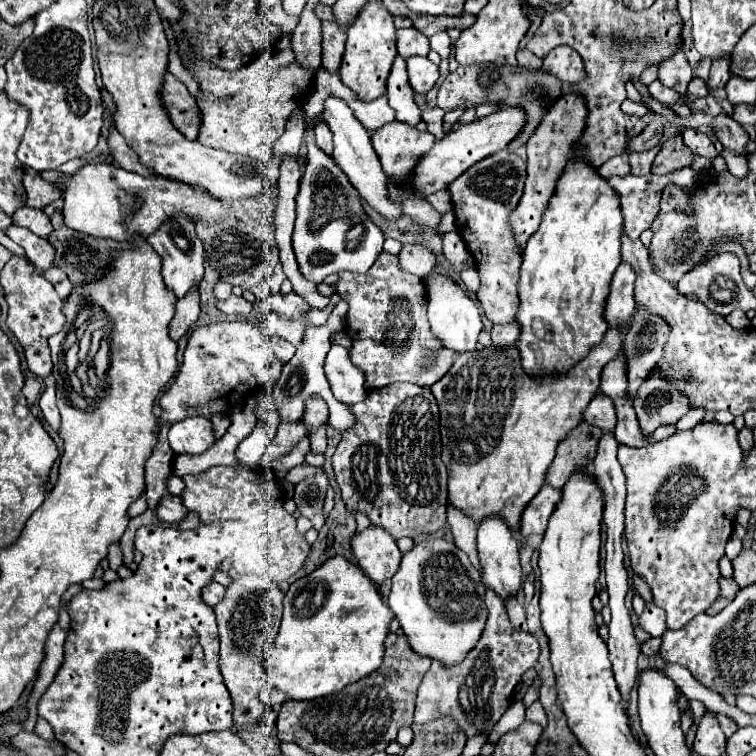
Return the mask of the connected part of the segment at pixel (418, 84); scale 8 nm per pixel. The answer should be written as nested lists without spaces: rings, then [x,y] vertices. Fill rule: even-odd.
[[[411,56],[407,60],[407,72],[411,88],[421,94],[427,94],[439,78],[439,68],[429,58],[423,56]]]

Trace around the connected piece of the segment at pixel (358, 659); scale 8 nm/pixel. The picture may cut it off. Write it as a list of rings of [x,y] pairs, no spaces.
[[[335,556],[335,558],[327,560],[323,566],[319,566],[319,568],[317,568],[315,572],[311,572],[309,576],[293,582],[293,584],[289,586],[287,594],[285,594],[285,600],[283,600],[283,620],[281,620],[281,626],[279,626],[277,636],[273,638],[271,646],[265,650],[265,660],[263,660],[265,670],[267,670],[267,676],[269,676],[269,684],[271,684],[275,690],[285,692],[287,698],[291,698],[291,700],[315,700],[315,698],[321,698],[321,696],[327,696],[327,694],[333,694],[333,692],[343,690],[345,686],[349,686],[349,684],[353,684],[353,682],[369,676],[371,672],[375,672],[375,670],[381,666],[383,652],[385,652],[383,642],[385,642],[385,636],[387,636],[387,632],[389,632],[387,626],[389,626],[391,620],[393,620],[393,612],[383,604],[383,600],[381,600],[381,596],[379,596],[379,588],[375,588],[375,586],[371,584],[371,580],[367,580],[365,572],[363,572],[359,566],[351,564],[351,562],[349,562],[347,558],[343,558],[343,556]]]

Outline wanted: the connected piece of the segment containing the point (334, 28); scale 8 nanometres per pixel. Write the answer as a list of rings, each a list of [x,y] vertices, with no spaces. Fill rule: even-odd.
[[[323,22],[323,68],[331,74],[339,72],[347,34],[335,22]]]

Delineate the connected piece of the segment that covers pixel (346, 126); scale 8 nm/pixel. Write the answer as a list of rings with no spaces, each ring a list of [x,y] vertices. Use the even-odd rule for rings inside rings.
[[[329,98],[325,102],[325,110],[323,110],[323,116],[325,116],[325,122],[329,126],[329,130],[333,132],[333,144],[335,144],[335,152],[333,152],[333,158],[335,158],[335,164],[345,172],[345,176],[351,180],[351,184],[355,186],[355,190],[359,192],[361,200],[365,204],[369,204],[375,212],[379,212],[383,218],[395,222],[403,216],[403,210],[399,204],[395,204],[391,200],[391,194],[387,190],[387,176],[385,172],[381,170],[381,164],[379,164],[379,158],[375,154],[375,150],[371,148],[371,134],[365,130],[365,126],[353,116],[351,108],[339,100],[339,98]]]

